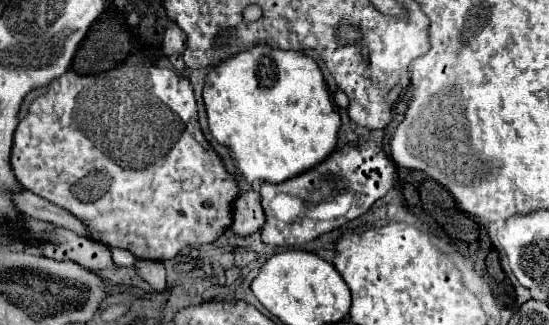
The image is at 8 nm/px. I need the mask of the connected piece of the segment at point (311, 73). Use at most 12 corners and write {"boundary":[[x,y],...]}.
{"boundary":[[256,46],[206,76],[210,134],[248,184],[330,158],[334,112],[304,52]]}

